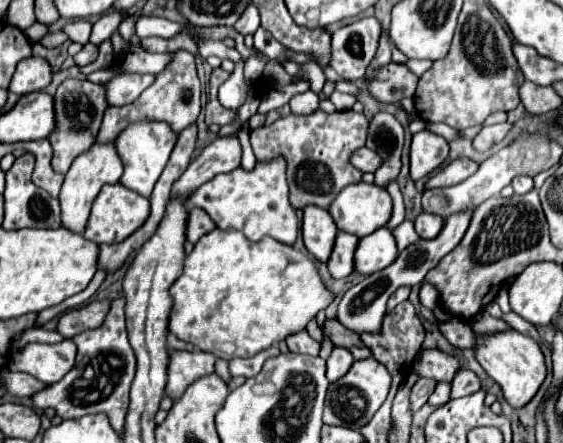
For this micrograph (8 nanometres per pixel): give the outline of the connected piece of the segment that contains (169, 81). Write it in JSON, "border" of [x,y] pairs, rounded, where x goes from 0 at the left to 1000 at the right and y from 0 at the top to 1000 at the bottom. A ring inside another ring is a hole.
{"border":[[[314,115],[307,129],[307,142],[279,169],[275,187],[258,201],[247,223],[240,223],[236,233],[222,237],[222,242],[194,242],[187,251],[187,269],[179,282],[179,296],[172,305],[176,323],[190,323],[197,314],[204,314],[229,278],[240,273],[258,273],[258,269],[272,269],[272,273],[290,273],[300,278],[307,300],[321,300],[329,287],[343,282],[353,264],[357,251],[357,196],[353,196],[353,174],[350,174],[350,156],[346,156],[346,129],[332,115]]]}

